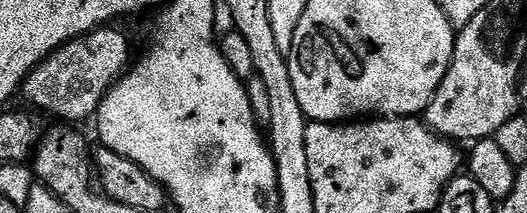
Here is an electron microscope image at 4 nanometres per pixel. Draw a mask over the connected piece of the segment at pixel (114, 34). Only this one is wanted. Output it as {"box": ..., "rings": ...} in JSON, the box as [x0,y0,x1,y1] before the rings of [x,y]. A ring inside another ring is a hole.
{"box":[22,26,133,122],"rings":[[[105,26],[96,28],[86,36],[75,36],[68,40],[61,48],[51,52],[38,67],[24,79],[22,85],[22,96],[25,96],[33,109],[41,113],[49,112],[52,116],[57,116],[60,122],[76,122],[72,120],[84,120],[95,117],[97,110],[100,109],[100,103],[106,93],[108,93],[113,84],[129,71],[133,63],[132,44],[128,41],[128,36],[124,32],[119,32],[116,26]]]}

